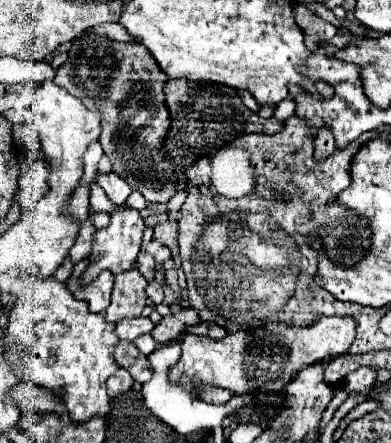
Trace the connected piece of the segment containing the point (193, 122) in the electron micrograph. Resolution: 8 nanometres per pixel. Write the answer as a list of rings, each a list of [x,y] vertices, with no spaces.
[[[185,78],[167,80],[163,86],[165,92],[165,104],[169,110],[171,128],[167,130],[165,142],[163,142],[163,158],[167,162],[173,162],[177,166],[177,194],[169,202],[158,203],[155,209],[158,213],[167,213],[169,219],[177,221],[180,218],[179,211],[185,198],[187,198],[187,184],[185,170],[193,166],[199,158],[207,156],[209,152],[215,152],[217,148],[225,148],[225,144],[233,144],[239,136],[245,134],[277,134],[283,130],[283,122],[273,118],[261,118],[257,112],[249,110],[239,92],[225,86],[225,84],[213,84],[213,82],[189,82]]]

